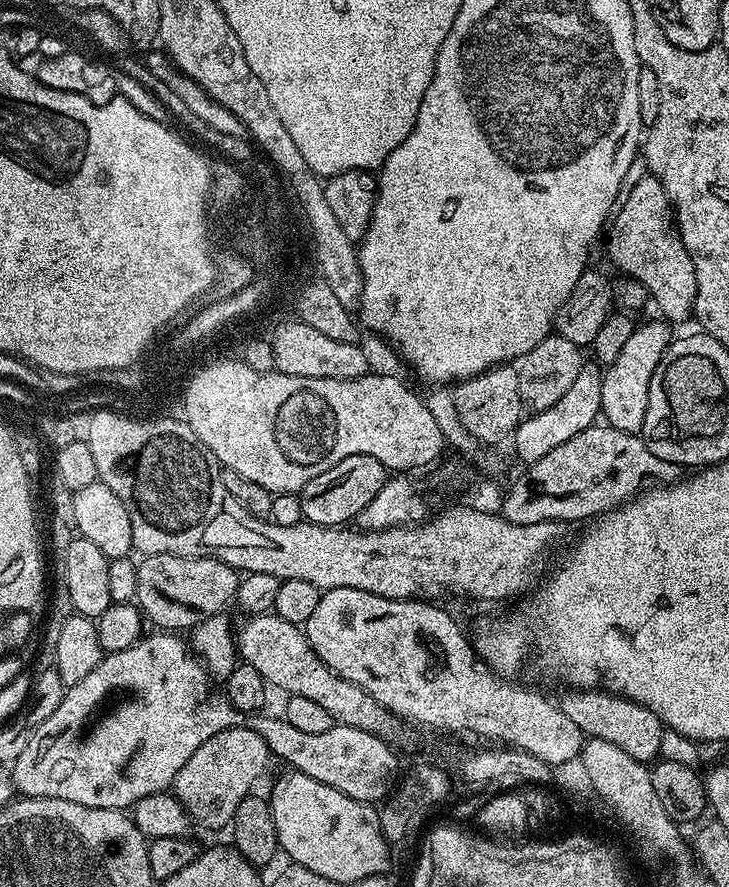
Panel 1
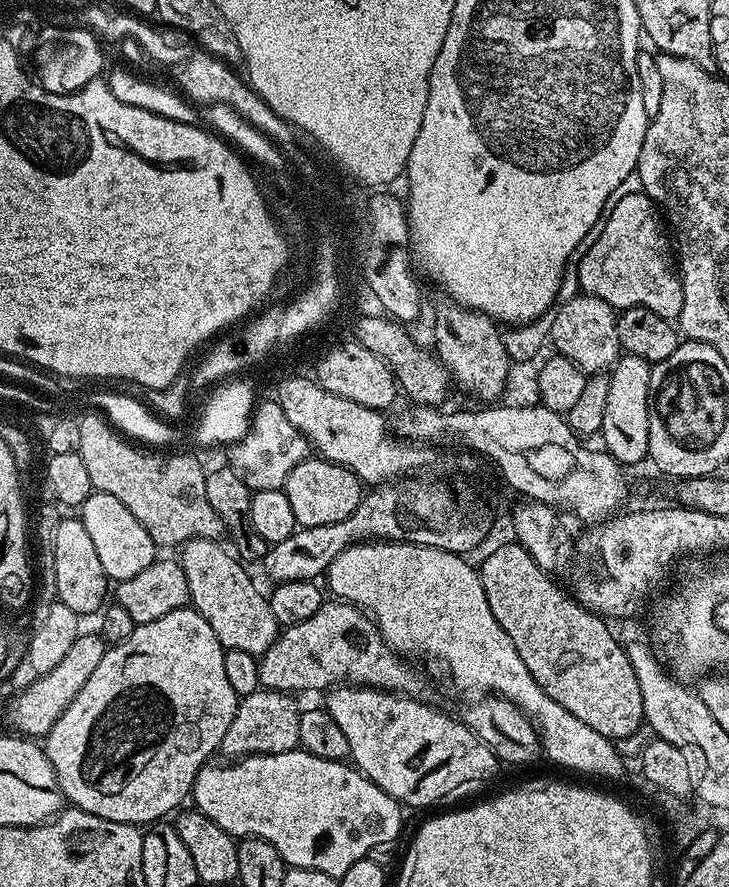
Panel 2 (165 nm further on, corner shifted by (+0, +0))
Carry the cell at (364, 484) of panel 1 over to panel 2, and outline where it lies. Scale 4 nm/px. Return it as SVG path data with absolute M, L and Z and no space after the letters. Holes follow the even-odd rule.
M309 458L298 462L298 466L290 470L290 474L284 479L283 490L286 498L290 498L290 507L294 509L297 525L301 528L309 528L310 526L326 526L326 522L342 522L342 518L350 518L350 514L354 514L360 499L364 497L366 488L346 466L323 458Z

